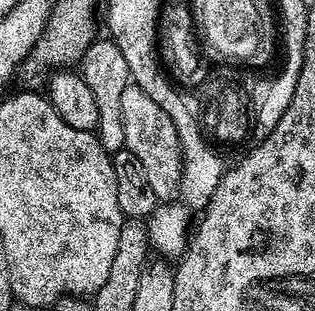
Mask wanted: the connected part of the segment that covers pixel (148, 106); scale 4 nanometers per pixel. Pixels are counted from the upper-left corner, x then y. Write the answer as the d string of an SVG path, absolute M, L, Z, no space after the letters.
M129 82L126 90L122 90L122 130L124 148L132 151L142 162L149 188L157 201L171 201L179 193L184 173L184 152L180 148L178 130L174 130L170 114L166 114L166 110L162 110L162 106L158 106L158 102L154 102L154 98L134 82Z

